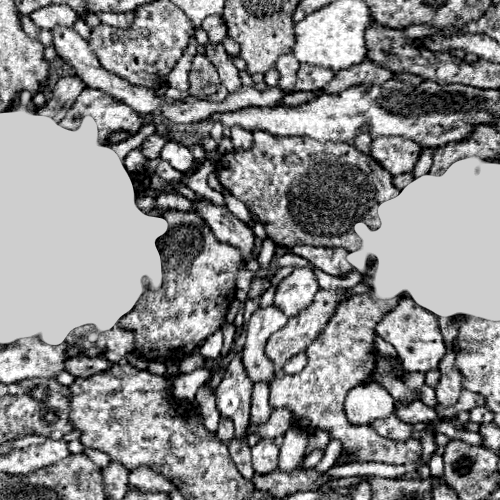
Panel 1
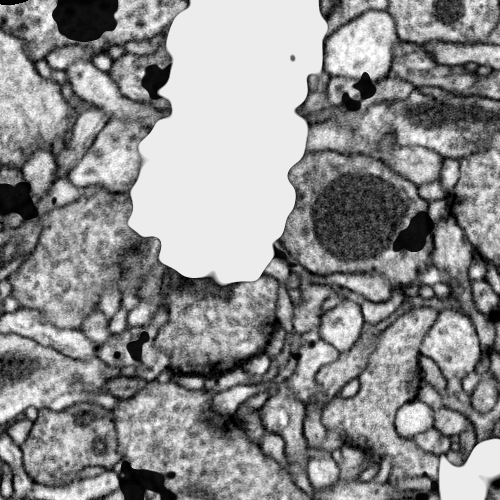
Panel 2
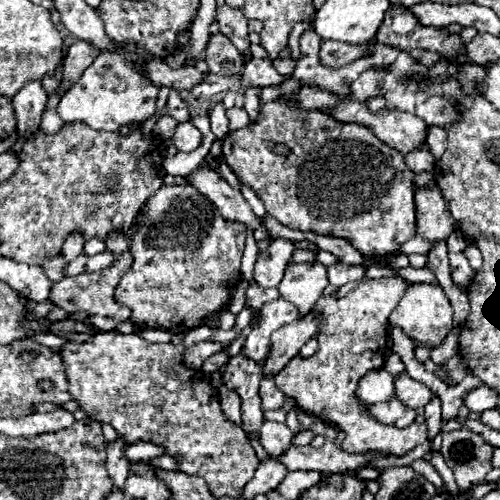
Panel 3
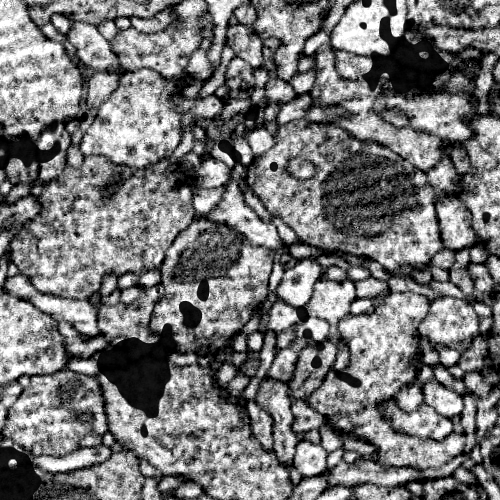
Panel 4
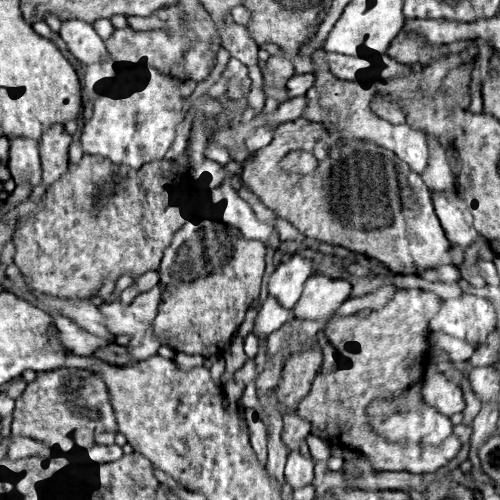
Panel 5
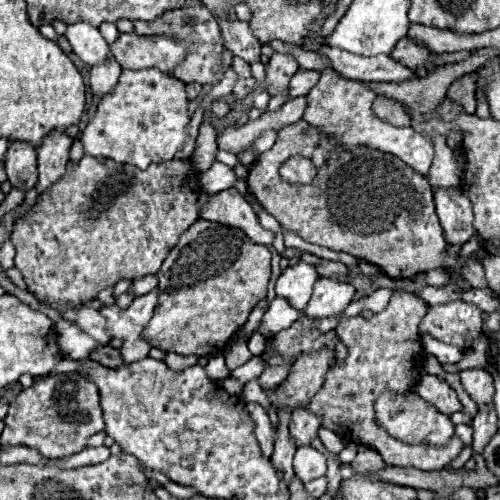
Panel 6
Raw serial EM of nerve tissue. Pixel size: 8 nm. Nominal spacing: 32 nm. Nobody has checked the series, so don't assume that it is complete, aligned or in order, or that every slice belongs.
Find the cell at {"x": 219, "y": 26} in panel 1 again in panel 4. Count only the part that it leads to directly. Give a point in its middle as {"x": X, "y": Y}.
{"x": 246, "y": 15}

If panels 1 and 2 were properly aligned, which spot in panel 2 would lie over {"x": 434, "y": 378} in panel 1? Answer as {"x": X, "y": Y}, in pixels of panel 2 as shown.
{"x": 471, "y": 386}

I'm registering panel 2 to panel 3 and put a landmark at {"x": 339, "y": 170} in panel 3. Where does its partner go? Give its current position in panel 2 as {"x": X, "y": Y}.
{"x": 352, "y": 208}

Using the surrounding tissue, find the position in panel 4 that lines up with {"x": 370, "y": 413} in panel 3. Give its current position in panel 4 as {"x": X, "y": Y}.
{"x": 406, "y": 424}

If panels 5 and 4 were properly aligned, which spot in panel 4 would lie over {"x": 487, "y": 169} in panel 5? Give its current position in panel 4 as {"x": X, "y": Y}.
{"x": 494, "y": 167}

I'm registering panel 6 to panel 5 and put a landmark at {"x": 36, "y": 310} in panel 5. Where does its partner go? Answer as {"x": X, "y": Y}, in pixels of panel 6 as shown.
{"x": 38, "y": 313}

